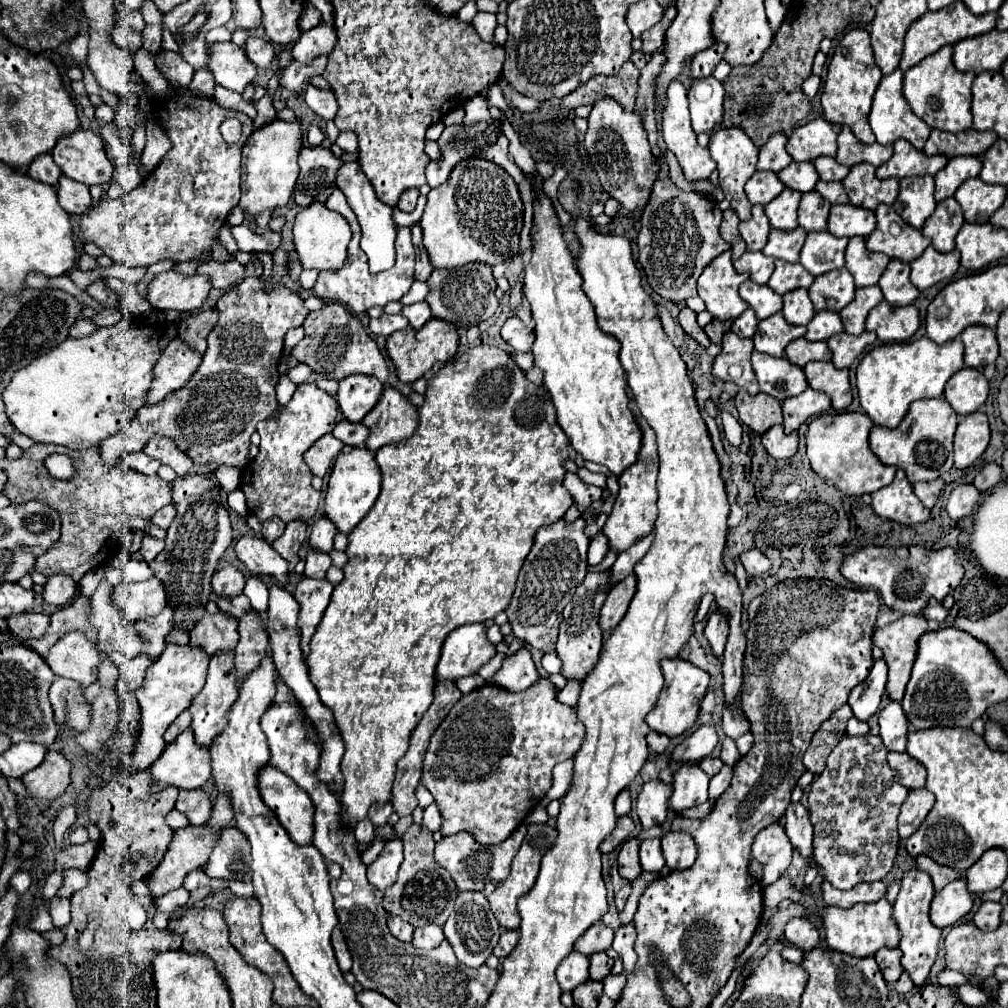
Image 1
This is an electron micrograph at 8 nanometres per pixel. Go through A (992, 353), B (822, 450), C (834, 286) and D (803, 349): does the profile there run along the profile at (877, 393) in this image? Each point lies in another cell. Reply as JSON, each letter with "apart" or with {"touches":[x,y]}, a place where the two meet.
{"A":{"touches":[963,349]},"B":{"touches":[870,418]},"C":"apart","D":"apart"}

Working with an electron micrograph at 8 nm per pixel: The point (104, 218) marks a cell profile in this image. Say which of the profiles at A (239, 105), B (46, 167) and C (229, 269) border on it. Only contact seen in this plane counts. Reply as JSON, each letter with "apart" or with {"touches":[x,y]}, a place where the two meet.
{"A":{"touches":[232,110]},"B":"apart","C":{"touches":[220,260]}}

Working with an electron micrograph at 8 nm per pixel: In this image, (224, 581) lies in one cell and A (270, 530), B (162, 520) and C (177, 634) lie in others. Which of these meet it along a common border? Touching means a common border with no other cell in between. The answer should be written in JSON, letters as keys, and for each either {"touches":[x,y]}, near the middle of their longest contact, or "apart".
{"A":"apart","B":"apart","C":"apart"}

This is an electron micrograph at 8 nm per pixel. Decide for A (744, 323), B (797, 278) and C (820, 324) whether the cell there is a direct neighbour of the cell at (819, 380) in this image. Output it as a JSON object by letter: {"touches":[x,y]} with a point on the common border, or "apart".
{"A":"apart","B":"apart","C":"apart"}

